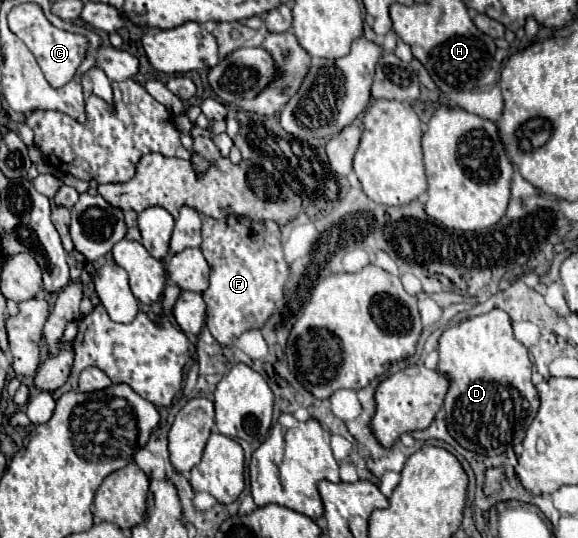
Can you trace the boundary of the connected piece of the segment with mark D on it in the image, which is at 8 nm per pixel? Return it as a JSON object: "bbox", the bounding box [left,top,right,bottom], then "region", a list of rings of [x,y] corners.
{"bbox":[438,309,540,457],"region":[[[492,309],[486,315],[478,315],[458,325],[452,325],[442,333],[438,353],[440,353],[438,371],[450,381],[450,389],[444,399],[446,427],[448,433],[458,441],[458,445],[480,455],[496,457],[506,453],[514,445],[522,443],[526,429],[530,427],[530,423],[538,413],[540,399],[530,379],[532,363],[528,359],[528,351],[520,341],[514,339],[510,317],[500,309]]]}

